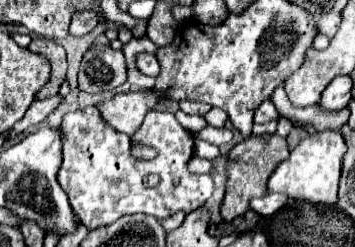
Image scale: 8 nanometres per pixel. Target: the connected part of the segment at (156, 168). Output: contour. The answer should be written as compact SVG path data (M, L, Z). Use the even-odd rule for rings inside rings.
M96 106L66 114L60 128L62 166L58 170L58 184L68 194L74 214L89 230L138 212L156 216L158 220L170 218L176 212L188 214L200 208L214 190L210 176L188 172L188 162L194 154L194 134L184 130L170 112L148 112L134 136L116 132L100 118ZM132 140L152 146L158 156L150 162L134 160L130 156ZM174 180L178 180L176 186ZM152 181L156 181L156 185L150 186Z

